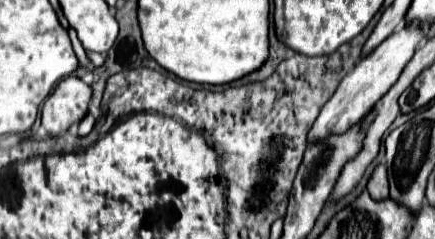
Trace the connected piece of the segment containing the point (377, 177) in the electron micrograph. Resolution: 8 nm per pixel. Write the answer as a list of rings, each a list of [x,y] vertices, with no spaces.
[[[377,165],[377,169],[371,175],[371,181],[367,185],[367,191],[369,191],[371,199],[375,199],[375,201],[383,201],[389,197],[389,183],[387,183],[385,165]]]

